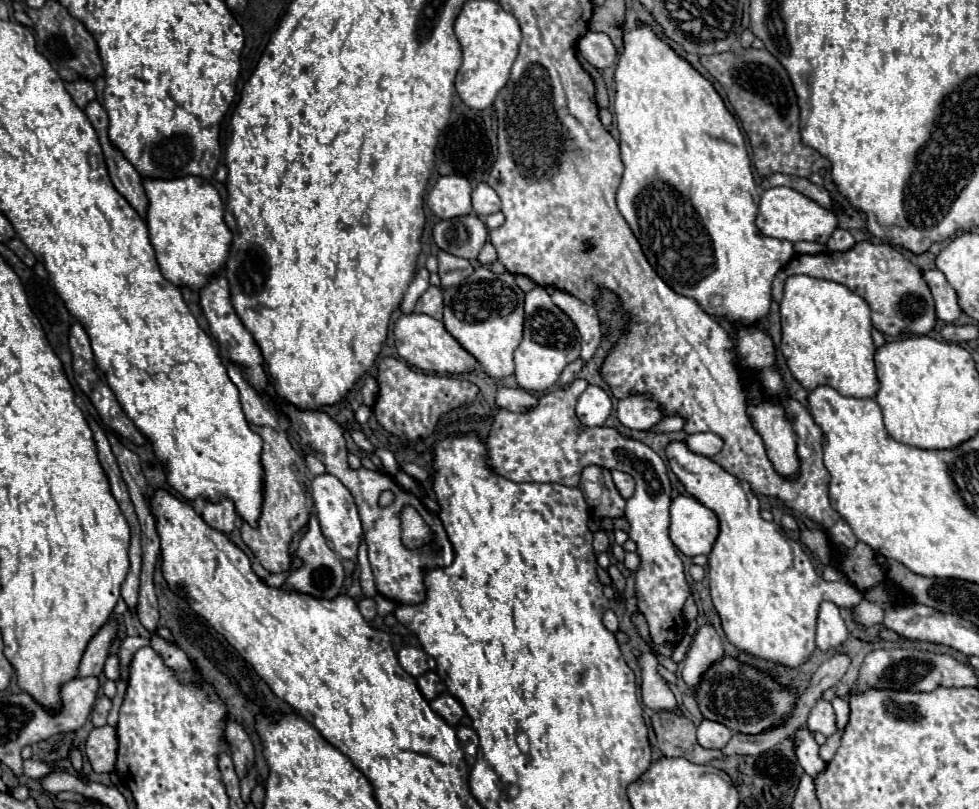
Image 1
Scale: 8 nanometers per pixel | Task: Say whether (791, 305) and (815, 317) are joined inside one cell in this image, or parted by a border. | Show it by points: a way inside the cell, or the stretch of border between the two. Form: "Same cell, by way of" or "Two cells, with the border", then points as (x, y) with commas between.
Same cell, by way of (803, 306)

